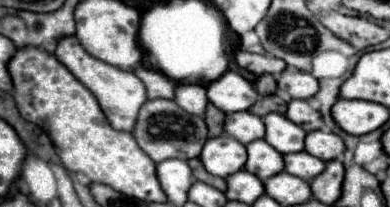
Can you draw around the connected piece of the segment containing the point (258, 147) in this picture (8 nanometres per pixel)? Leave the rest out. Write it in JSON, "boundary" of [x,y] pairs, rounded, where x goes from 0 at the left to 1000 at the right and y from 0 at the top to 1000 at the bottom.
{"boundary":[[[654,676],[654,686],[633,696],[633,734],[638,734],[638,773],[633,773],[628,821],[664,850],[669,870],[685,870],[731,821],[726,744],[715,744],[679,676]]]}

